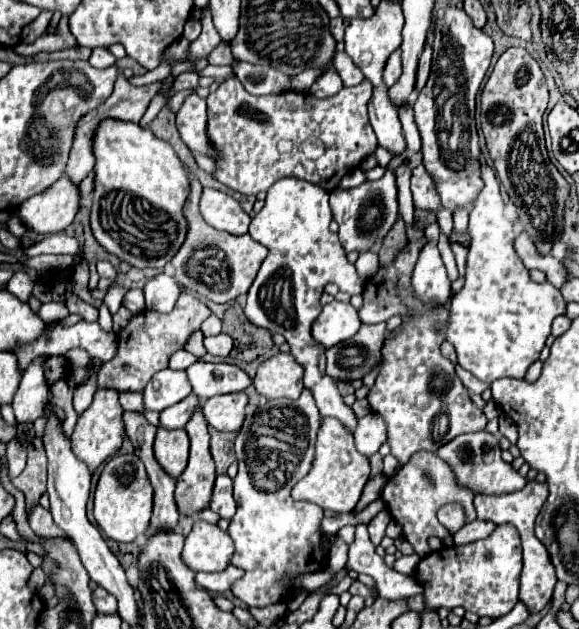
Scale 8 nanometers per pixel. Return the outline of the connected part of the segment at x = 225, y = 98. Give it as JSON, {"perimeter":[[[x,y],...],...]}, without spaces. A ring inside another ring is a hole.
{"perimeter":[[[236,76],[226,78],[216,92],[210,92],[208,102],[208,124],[206,134],[212,146],[216,148],[216,170],[212,176],[224,186],[240,194],[258,194],[268,190],[280,178],[300,178],[322,186],[332,192],[338,188],[340,180],[352,168],[358,168],[360,162],[372,154],[376,146],[376,134],[368,122],[368,100],[372,94],[372,84],[362,80],[358,86],[342,88],[330,98],[316,98],[310,92],[282,92],[276,96],[252,96],[244,90]]]}

